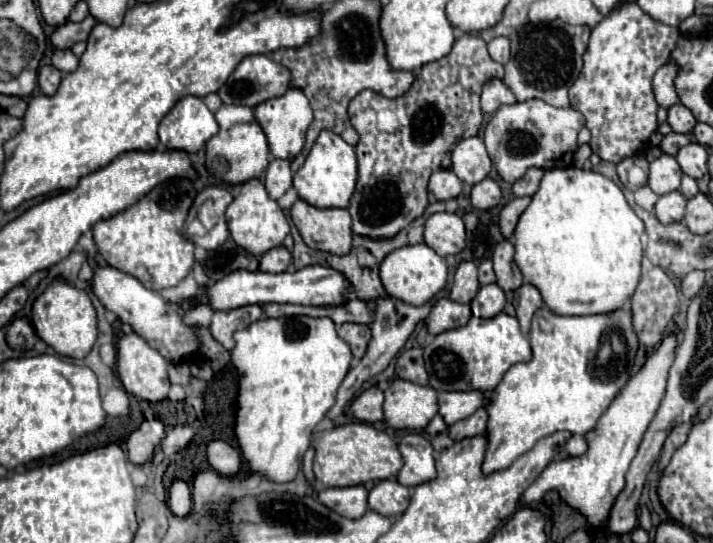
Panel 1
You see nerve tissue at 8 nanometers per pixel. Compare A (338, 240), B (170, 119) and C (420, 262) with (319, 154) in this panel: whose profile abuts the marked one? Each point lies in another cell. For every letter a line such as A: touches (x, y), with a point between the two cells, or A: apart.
A: touches (321, 207)
B: apart
C: apart

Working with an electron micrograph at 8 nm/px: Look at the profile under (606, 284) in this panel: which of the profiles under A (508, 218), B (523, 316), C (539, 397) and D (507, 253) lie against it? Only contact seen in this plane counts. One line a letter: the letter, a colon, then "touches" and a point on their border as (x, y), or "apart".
A: touches (519, 217)
B: touches (537, 289)
C: touches (582, 315)
D: touches (515, 262)

